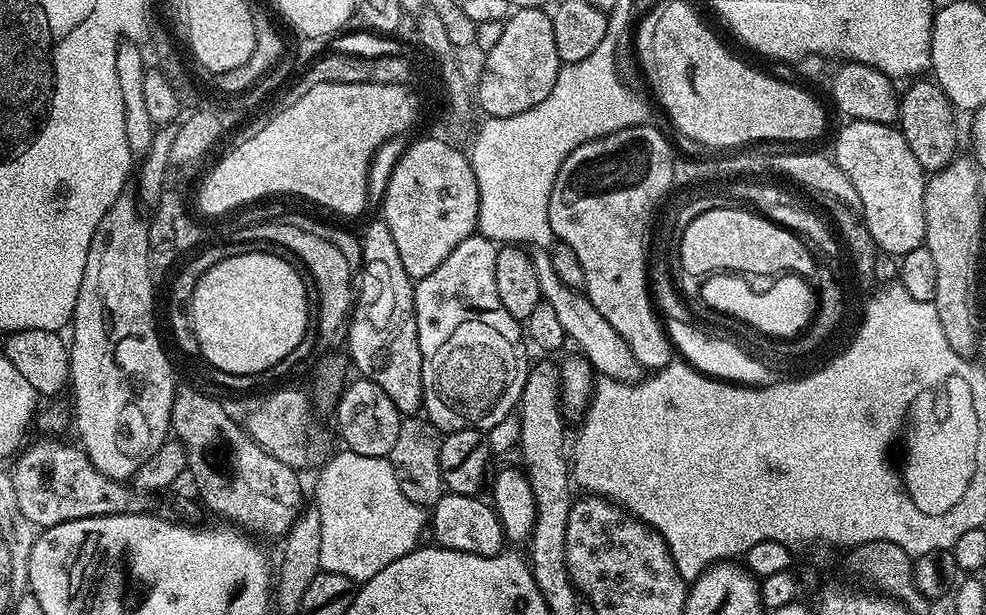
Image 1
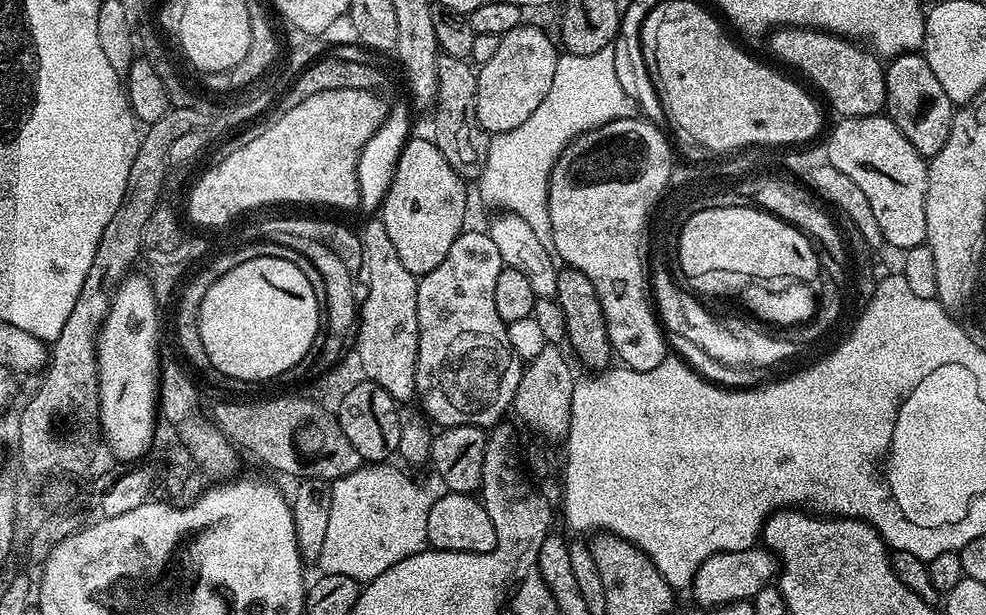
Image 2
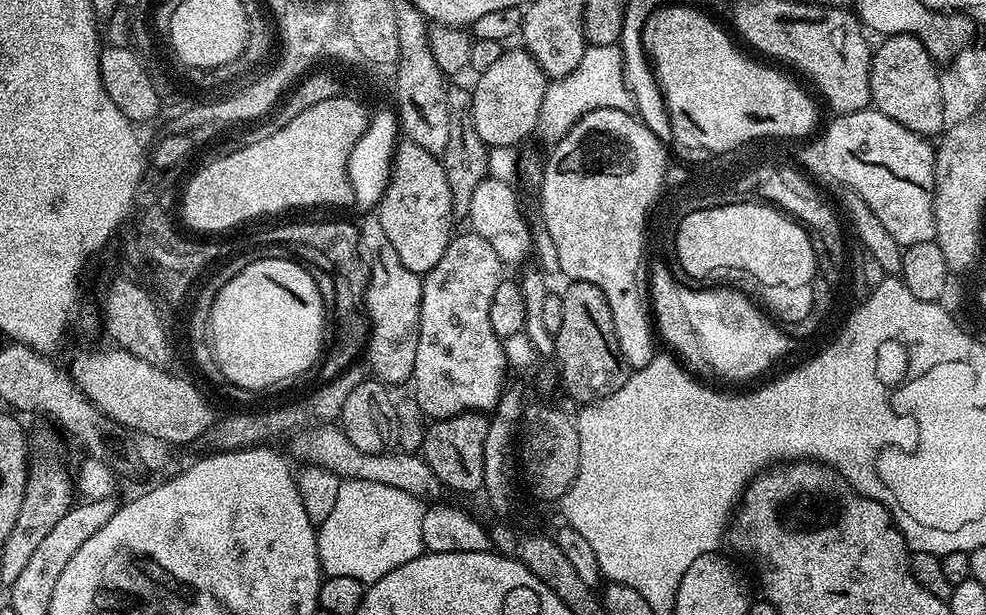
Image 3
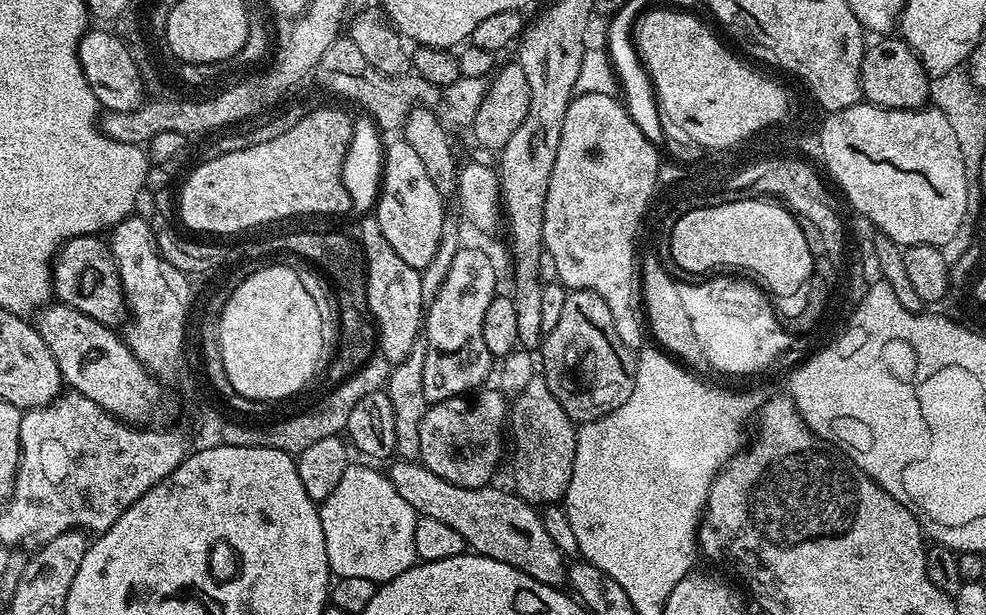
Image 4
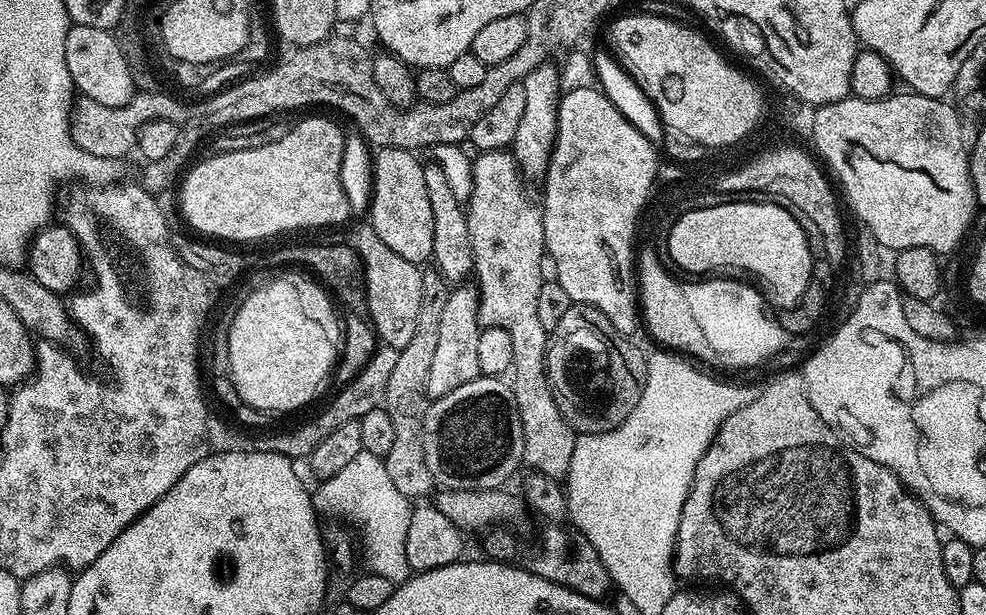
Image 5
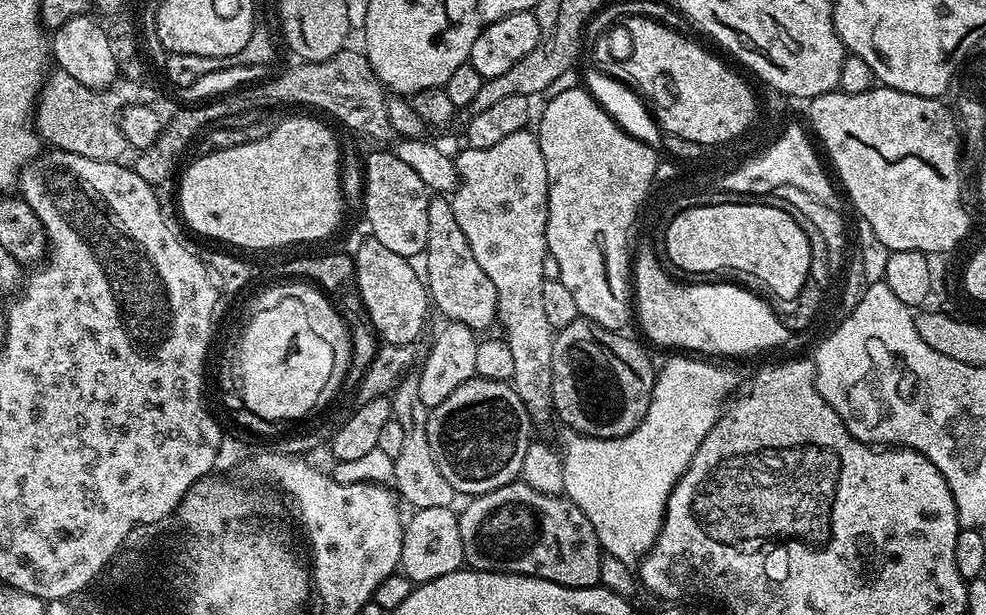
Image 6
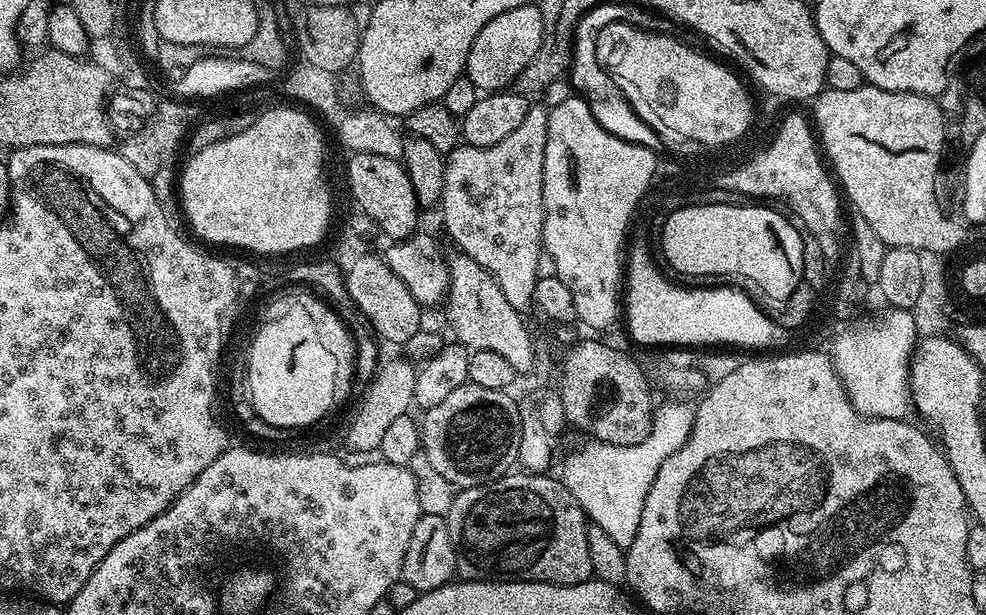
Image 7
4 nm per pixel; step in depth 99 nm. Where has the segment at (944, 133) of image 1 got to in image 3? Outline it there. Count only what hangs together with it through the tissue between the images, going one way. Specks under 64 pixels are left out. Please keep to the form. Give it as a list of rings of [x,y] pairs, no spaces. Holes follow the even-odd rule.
[[[910,33],[885,35],[880,42],[880,45],[875,45],[870,66],[871,107],[920,136],[939,137],[945,131],[946,123],[940,85],[941,69],[937,61],[927,52],[919,37]]]

